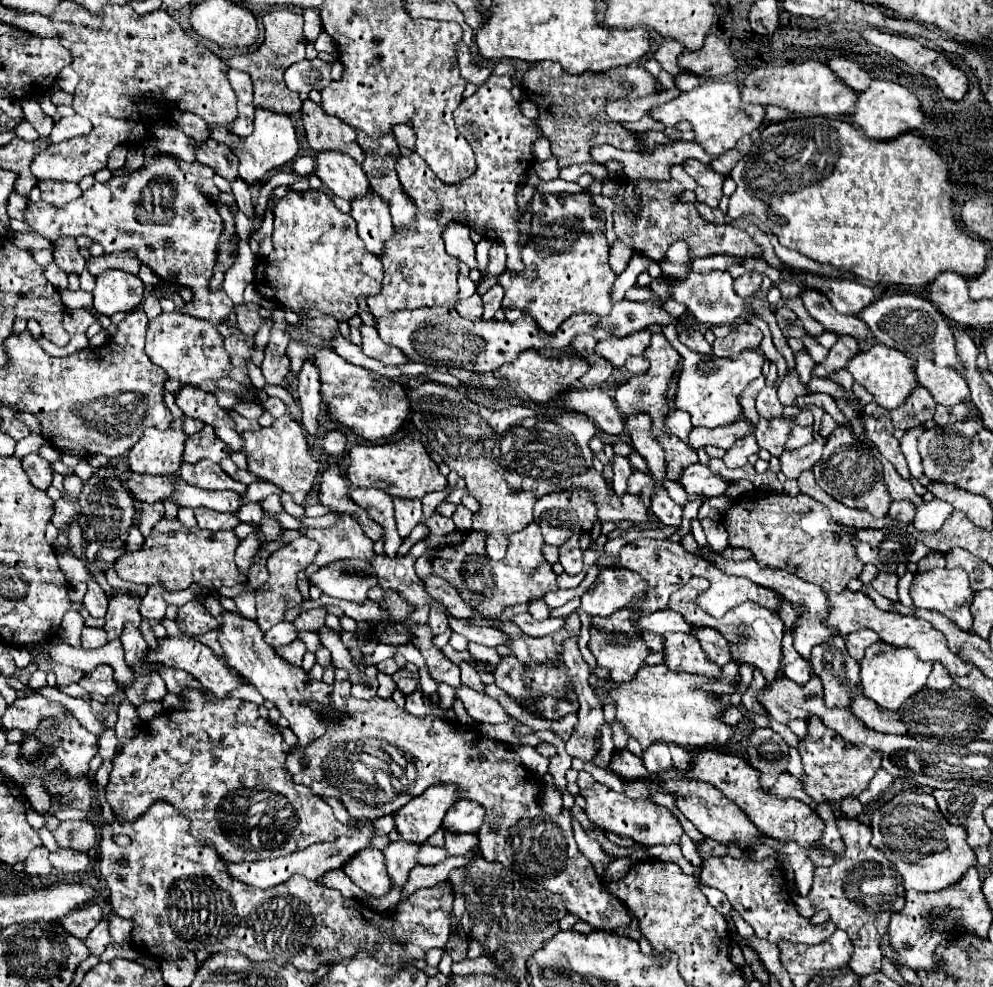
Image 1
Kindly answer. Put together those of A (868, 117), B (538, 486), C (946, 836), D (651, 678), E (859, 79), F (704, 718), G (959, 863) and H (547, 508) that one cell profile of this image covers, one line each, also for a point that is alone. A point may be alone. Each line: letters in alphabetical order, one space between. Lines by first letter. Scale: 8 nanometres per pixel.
A
B
C G
D F
E
H

